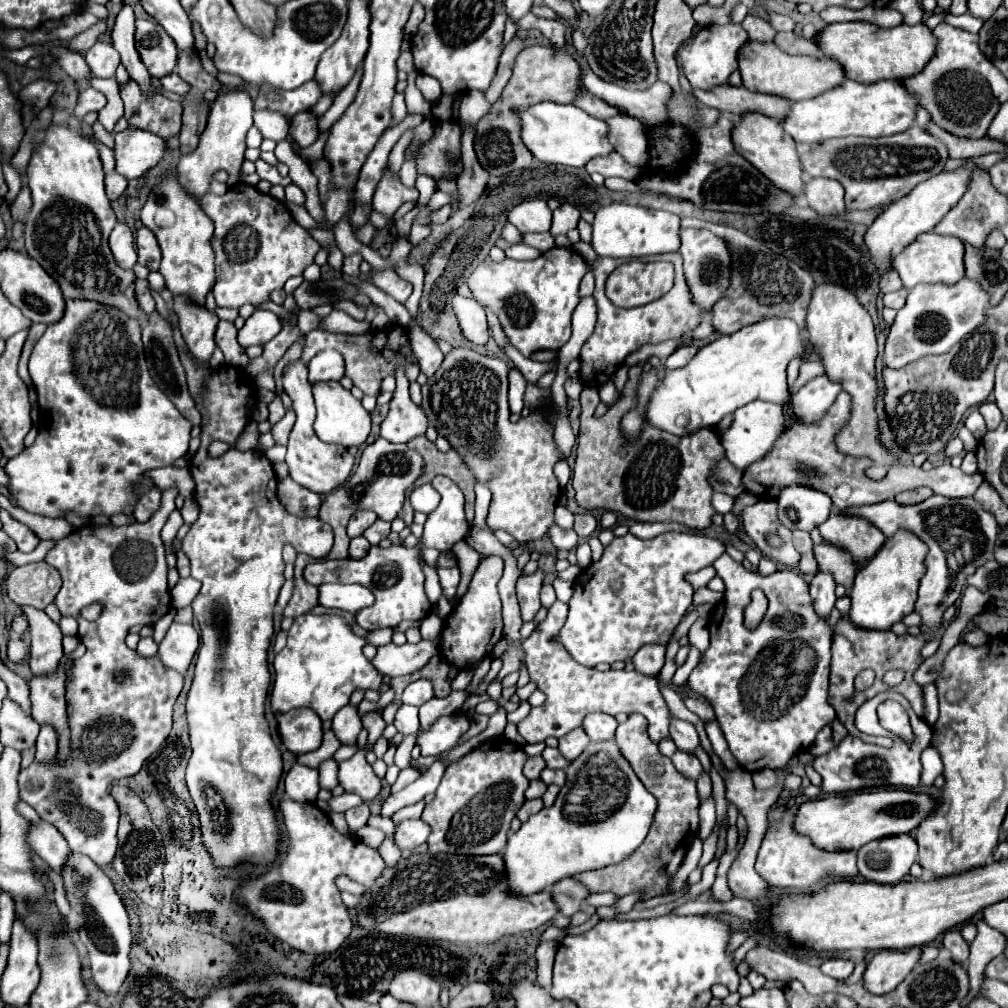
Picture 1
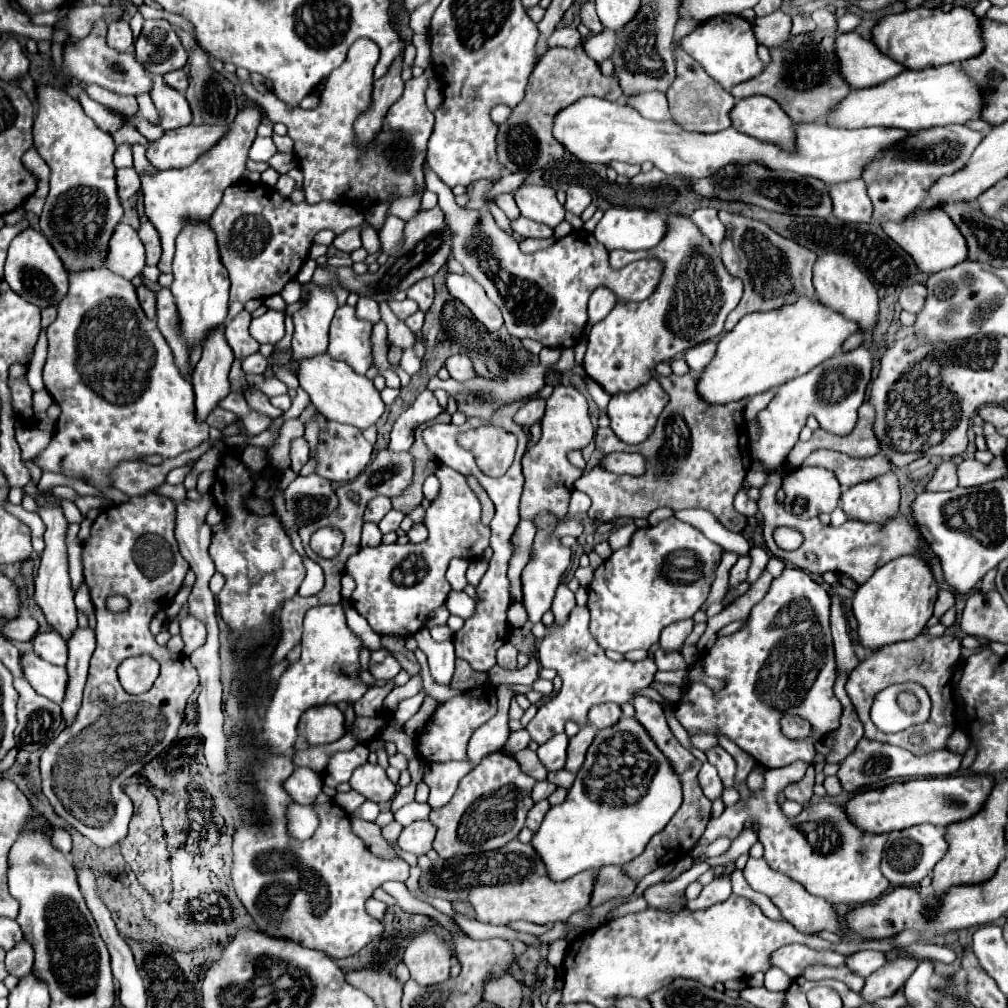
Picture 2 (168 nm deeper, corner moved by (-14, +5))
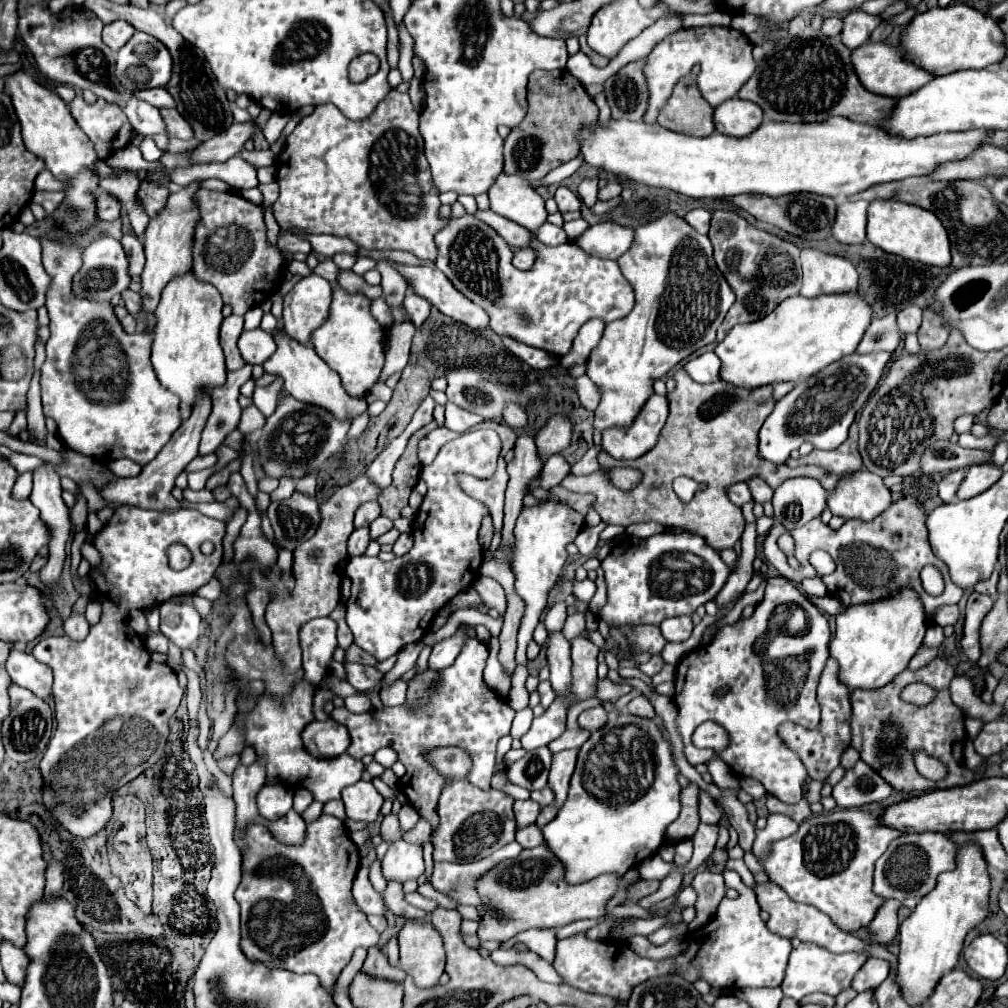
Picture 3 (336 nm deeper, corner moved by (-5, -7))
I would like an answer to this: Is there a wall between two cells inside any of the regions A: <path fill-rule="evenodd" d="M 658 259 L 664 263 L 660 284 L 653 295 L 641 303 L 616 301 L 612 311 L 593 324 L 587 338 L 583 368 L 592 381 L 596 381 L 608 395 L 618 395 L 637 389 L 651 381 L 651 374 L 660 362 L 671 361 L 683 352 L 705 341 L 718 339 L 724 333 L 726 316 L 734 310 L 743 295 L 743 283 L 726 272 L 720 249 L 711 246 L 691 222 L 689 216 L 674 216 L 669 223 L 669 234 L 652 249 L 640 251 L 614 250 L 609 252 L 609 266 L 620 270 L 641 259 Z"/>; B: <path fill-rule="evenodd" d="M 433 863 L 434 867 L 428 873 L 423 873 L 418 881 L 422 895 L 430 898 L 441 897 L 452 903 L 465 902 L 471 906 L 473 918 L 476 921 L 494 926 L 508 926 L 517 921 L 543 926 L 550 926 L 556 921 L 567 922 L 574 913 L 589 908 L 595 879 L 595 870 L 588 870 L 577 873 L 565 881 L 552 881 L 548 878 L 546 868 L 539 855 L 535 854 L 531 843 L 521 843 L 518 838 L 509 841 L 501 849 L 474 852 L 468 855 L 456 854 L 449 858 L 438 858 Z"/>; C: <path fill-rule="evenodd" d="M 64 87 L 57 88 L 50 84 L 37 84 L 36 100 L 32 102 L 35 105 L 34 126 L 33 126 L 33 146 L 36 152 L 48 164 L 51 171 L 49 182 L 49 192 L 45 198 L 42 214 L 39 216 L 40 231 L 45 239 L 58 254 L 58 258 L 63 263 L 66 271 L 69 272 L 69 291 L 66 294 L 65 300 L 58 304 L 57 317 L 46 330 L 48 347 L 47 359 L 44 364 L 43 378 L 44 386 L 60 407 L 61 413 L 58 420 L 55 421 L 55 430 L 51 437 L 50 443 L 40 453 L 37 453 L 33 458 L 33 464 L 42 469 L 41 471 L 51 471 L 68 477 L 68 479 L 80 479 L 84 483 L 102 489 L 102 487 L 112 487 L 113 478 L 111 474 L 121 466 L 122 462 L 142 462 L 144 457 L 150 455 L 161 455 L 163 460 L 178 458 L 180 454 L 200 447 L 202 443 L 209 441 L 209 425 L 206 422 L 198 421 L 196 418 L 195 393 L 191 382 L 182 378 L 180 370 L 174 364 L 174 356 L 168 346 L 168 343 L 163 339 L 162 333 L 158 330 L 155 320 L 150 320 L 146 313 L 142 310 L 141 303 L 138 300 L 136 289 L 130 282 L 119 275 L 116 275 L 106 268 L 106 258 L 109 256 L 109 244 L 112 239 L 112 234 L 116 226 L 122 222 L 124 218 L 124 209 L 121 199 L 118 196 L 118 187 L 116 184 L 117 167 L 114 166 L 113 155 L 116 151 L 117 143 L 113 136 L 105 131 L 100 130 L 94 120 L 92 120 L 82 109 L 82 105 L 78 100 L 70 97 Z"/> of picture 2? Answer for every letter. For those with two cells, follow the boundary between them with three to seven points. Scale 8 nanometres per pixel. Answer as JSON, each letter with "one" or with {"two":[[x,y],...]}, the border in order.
{"A":"one","B":"one","C":{"two":[[105,268],[92,267],[69,274]]}}

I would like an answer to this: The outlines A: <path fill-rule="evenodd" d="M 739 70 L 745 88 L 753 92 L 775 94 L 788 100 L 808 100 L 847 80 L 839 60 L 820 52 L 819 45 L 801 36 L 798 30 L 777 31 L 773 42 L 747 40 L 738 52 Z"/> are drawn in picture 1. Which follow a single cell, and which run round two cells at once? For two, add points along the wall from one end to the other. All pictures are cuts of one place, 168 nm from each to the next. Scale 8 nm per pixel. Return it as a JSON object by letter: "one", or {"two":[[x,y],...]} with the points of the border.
{"A":{"two":[[773,43],[791,54],[816,55],[820,52]]}}

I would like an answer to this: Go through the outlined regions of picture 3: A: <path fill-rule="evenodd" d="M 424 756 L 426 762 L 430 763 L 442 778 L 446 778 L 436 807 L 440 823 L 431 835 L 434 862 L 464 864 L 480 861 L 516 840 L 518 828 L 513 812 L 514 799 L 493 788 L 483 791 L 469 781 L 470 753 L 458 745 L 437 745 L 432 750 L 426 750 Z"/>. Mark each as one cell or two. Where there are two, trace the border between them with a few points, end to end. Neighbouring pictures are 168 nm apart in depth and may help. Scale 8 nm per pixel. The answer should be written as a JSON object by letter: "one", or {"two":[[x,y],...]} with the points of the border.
{"A":"one"}

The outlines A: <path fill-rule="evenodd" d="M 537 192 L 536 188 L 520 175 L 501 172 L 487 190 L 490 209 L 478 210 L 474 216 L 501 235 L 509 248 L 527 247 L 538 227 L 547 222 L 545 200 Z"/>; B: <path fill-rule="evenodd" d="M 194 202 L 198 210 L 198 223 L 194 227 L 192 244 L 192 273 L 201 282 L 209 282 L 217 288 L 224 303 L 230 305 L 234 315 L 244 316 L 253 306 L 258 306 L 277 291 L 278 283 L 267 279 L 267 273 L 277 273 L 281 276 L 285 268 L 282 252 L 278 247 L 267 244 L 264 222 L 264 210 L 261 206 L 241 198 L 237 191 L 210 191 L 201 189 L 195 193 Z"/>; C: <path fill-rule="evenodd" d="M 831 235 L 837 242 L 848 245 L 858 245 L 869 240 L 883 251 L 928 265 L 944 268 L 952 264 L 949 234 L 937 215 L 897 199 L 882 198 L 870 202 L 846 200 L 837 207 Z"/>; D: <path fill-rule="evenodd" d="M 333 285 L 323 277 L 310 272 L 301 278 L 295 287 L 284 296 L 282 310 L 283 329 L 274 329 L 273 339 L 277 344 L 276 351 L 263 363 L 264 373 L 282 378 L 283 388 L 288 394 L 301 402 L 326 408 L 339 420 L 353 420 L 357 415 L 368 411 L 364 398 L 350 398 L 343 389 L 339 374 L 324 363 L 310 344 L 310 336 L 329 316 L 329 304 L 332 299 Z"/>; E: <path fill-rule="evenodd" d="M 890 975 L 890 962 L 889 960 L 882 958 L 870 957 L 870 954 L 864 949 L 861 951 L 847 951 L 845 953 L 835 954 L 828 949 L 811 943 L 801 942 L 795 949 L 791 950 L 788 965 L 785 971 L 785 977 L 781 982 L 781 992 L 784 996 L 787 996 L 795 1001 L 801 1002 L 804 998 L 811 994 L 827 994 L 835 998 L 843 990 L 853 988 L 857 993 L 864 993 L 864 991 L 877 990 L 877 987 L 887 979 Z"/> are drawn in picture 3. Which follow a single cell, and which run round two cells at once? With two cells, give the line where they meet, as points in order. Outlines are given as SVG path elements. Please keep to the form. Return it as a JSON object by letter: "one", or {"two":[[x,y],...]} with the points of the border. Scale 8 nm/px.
{"A":{"two":[[490,209],[521,224],[533,234]]},"B":"one","C":{"two":[[869,202],[866,208],[866,239]]},"D":{"two":[[282,329],[291,337],[309,344]]},"E":{"two":[[870,957],[852,978],[852,987]]}}

